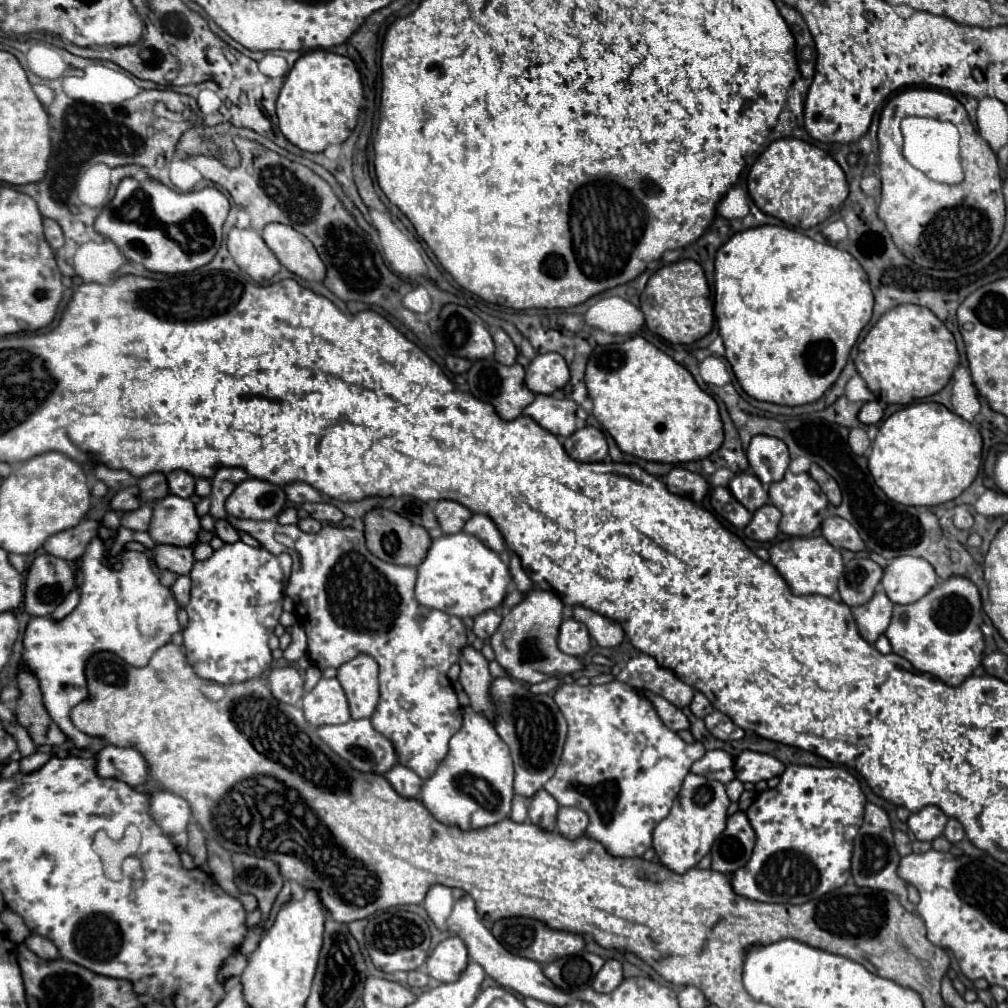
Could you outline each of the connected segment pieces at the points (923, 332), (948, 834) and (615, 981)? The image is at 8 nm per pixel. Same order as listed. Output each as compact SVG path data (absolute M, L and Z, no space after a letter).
M901 304L895 310L889 310L879 318L879 322L869 330L865 340L859 344L859 354L854 360L857 372L865 380L867 388L875 394L879 402L885 404L911 404L915 400L922 400L943 390L953 370L959 366L959 352L955 348L955 338L947 330L947 326L931 314L931 310L915 304Z
M949 818L947 826L945 826L943 836L945 836L945 838L951 842L951 844L957 844L957 842L959 842L959 840L965 836L965 830L963 830L963 826L961 826L961 822L959 822L959 820Z
M607 960L605 966L599 970L599 974L593 978L593 990L597 992L613 992L623 982L623 970L619 960Z

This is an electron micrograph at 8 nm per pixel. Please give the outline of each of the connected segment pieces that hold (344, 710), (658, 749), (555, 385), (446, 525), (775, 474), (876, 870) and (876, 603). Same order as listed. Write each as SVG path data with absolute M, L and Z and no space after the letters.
M321 678L319 684L303 696L303 712L309 724L343 724L349 716L345 692L337 678Z
M619 680L601 686L563 684L555 692L555 702L569 724L569 732L557 772L545 784L545 790L559 802L559 806L585 810L591 820L591 836L587 838L601 842L611 856L643 856L651 848L651 830L669 814L691 764L705 754L703 744L685 744L677 732L661 722L653 702L643 692Z
M547 352L547 354L537 354L531 360L525 384L535 394L553 394L555 390L563 388L569 382L569 378L571 378L569 368L563 356Z
M439 500L435 504L435 516L437 516L437 522L439 522L443 534L457 534L463 530L465 522L471 518L471 512L465 506L461 506L459 502Z
M755 436L747 448L747 460L755 476L769 486L771 482L783 480L789 466L789 450L785 442L773 436Z
M867 804L865 806L865 822L863 822L863 826L855 838L855 844L853 844L851 876L853 876L857 886L865 886L865 888L873 888L873 890L885 890L885 892L895 894L899 898L901 906L913 912L913 904L907 900L907 884L897 874L899 860L901 860L901 856L899 856L895 842L893 842L893 828L891 828L887 812L875 804Z
M881 590L871 598L871 602L853 608L853 618L857 622L859 634L869 644L875 644L875 640L887 630L891 620L891 610L893 602Z

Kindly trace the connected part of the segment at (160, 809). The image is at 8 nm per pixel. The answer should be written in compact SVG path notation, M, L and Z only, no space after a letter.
M151 792L151 816L161 826L163 834L177 846L179 852L187 848L187 824L191 822L191 808L189 804L171 792Z

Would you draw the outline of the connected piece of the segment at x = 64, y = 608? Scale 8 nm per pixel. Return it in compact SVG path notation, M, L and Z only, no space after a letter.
M75 588L75 590L73 590L73 592L71 592L71 594L69 594L69 596L67 596L59 606L57 606L57 610L53 612L53 616L51 616L51 618L53 618L53 620L57 620L57 622L59 622L59 620L63 620L65 616L69 616L69 614L75 610L75 606L77 606L77 604L79 604L79 590Z

